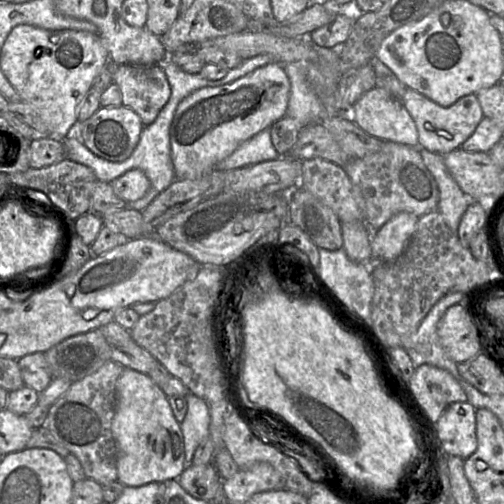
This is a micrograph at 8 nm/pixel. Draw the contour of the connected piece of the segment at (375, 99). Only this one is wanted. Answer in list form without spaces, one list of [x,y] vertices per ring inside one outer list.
[[[374,87],[351,108],[351,119],[368,135],[382,141],[418,146],[418,132],[401,99]]]

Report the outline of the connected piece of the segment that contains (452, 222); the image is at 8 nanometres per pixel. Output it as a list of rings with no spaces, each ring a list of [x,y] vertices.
[[[420,148],[420,154],[438,187],[438,212],[450,230],[458,235],[461,218],[472,201],[447,170],[442,155],[431,153],[423,148]]]

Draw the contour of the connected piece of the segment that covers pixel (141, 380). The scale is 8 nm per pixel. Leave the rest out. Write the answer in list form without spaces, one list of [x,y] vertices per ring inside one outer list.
[[[123,369],[116,382],[116,408],[111,432],[117,447],[117,481],[124,486],[162,483],[178,479],[184,471],[180,423],[173,415],[168,397],[148,374]]]

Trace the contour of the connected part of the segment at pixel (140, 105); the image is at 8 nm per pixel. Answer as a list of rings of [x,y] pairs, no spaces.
[[[120,64],[113,68],[113,82],[121,90],[122,105],[135,111],[143,126],[154,122],[171,95],[162,64]]]

